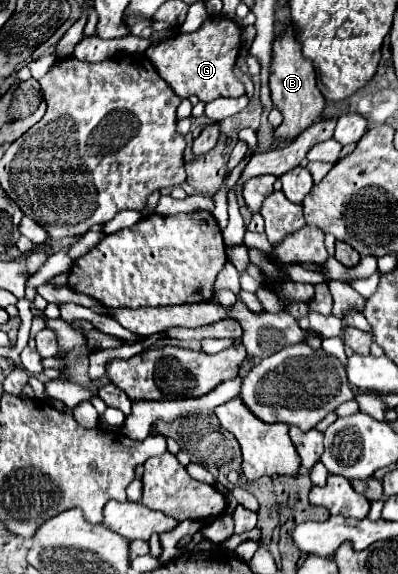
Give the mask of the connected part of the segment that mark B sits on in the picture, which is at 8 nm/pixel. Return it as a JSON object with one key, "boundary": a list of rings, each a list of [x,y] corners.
{"boundary":[[[289,27],[289,35],[281,35],[281,39],[273,41],[273,57],[269,67],[269,89],[273,107],[283,113],[283,123],[275,129],[275,137],[293,139],[301,131],[305,131],[313,121],[319,119],[325,99],[315,83],[315,69],[309,59],[301,55],[301,43],[297,41],[297,29]]]}

